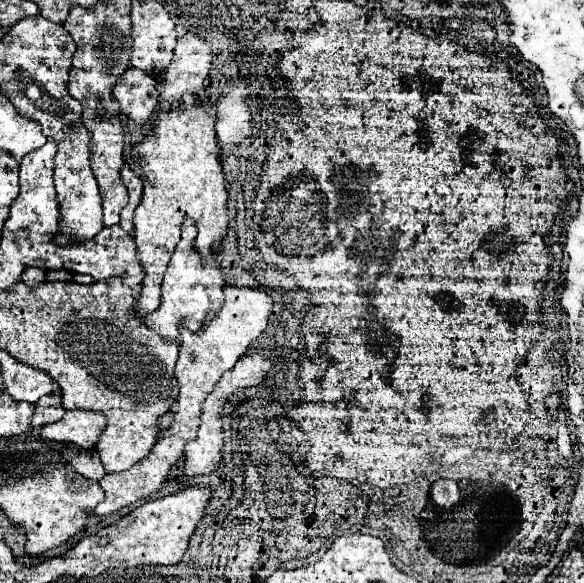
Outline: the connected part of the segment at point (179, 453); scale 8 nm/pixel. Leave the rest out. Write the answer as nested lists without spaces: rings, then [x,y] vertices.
[[[225,280],[223,292],[225,292],[223,308],[209,324],[201,328],[199,334],[181,330],[181,352],[175,366],[175,378],[179,382],[179,398],[177,398],[177,404],[173,406],[175,422],[163,434],[163,438],[157,440],[151,454],[147,454],[143,462],[137,462],[125,472],[113,472],[101,478],[99,486],[105,490],[105,500],[93,510],[89,510],[91,516],[105,516],[105,514],[119,512],[131,504],[137,504],[137,502],[141,504],[147,498],[151,498],[151,494],[157,494],[159,490],[163,490],[169,478],[175,478],[179,474],[181,470],[179,462],[183,460],[185,444],[197,438],[203,400],[211,394],[213,386],[219,382],[223,372],[231,370],[235,362],[243,354],[247,354],[253,340],[257,340],[265,332],[265,326],[273,310],[273,300],[269,295],[259,290],[251,290],[247,286],[235,286],[229,280]]]

